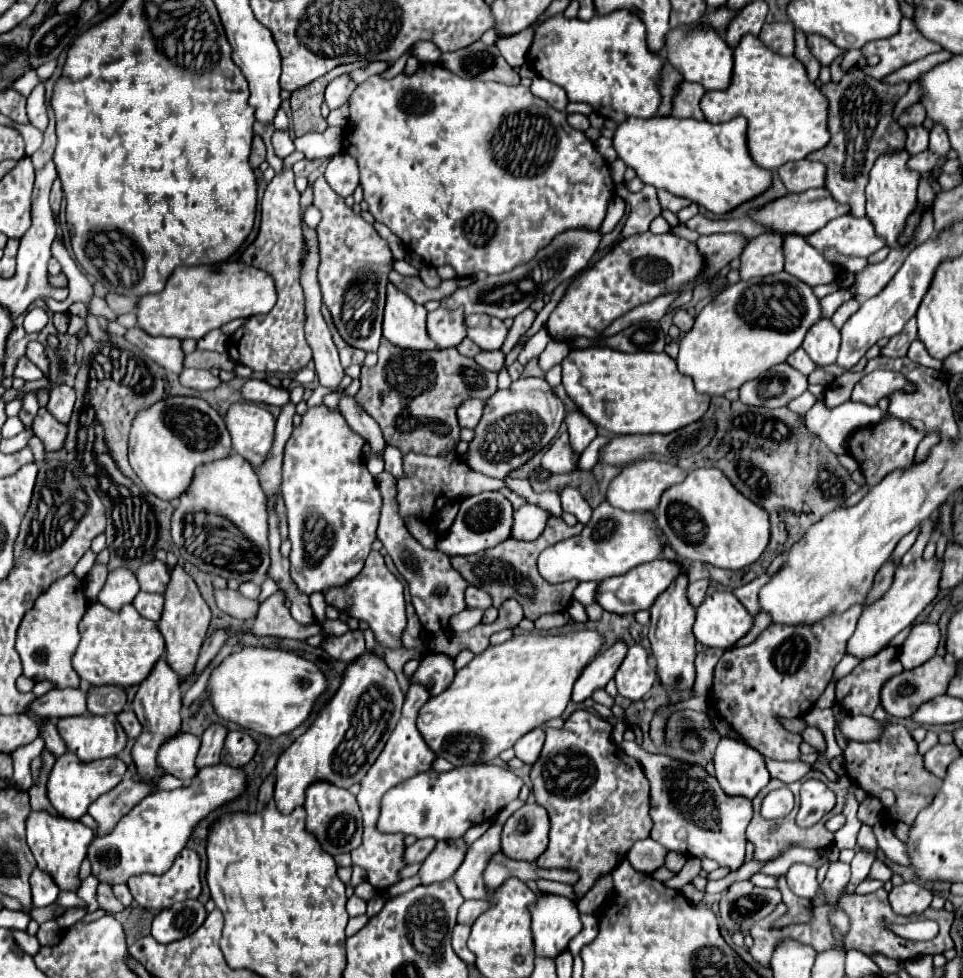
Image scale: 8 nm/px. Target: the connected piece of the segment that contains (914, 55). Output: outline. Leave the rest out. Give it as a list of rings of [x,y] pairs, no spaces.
[[[903,18],[901,20],[901,28],[897,34],[889,36],[889,38],[883,38],[883,40],[875,40],[875,42],[867,42],[861,52],[863,56],[873,56],[877,54],[881,58],[881,62],[873,68],[863,68],[863,72],[871,78],[877,78],[881,80],[883,76],[899,70],[901,66],[905,64],[911,64],[919,58],[925,58],[927,54],[933,54],[933,52],[939,52],[941,46],[927,40],[925,36],[921,36],[913,22],[909,18]]]

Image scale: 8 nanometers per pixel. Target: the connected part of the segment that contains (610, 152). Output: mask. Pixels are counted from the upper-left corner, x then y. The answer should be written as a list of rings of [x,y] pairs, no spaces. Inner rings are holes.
[[[599,136],[597,138],[597,142],[595,142],[595,146],[597,146],[597,150],[599,150],[599,154],[611,164],[617,156],[615,156],[615,150],[611,148],[611,140],[609,138],[605,138],[605,136]]]

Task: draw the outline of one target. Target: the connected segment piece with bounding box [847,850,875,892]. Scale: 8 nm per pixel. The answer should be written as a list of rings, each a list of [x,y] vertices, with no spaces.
[[[859,850],[851,862],[851,882],[847,886],[847,892],[853,892],[859,882],[863,882],[875,862],[875,852],[871,850]]]

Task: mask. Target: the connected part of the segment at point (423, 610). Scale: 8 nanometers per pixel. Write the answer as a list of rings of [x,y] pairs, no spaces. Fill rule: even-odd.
[[[381,472],[377,476],[377,488],[383,496],[383,508],[381,508],[381,520],[379,520],[379,532],[377,538],[383,542],[385,550],[389,552],[389,556],[393,558],[399,574],[407,580],[409,584],[409,594],[411,594],[411,602],[415,606],[415,612],[423,624],[423,630],[427,634],[435,636],[435,650],[433,652],[443,652],[449,656],[457,656],[459,650],[463,646],[467,646],[473,654],[481,654],[487,646],[489,646],[489,636],[495,632],[501,632],[505,628],[517,628],[519,622],[523,620],[523,610],[515,600],[507,600],[505,604],[501,604],[499,608],[499,618],[493,624],[479,624],[477,628],[473,628],[471,632],[465,634],[457,634],[449,630],[449,618],[461,610],[465,610],[465,600],[463,600],[463,592],[469,586],[463,576],[459,576],[459,572],[455,572],[455,568],[451,568],[449,556],[437,550],[425,550],[407,530],[405,522],[399,520],[397,512],[395,512],[395,478],[387,472]]]

